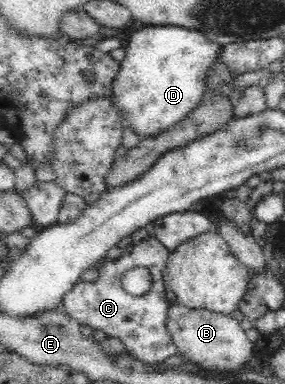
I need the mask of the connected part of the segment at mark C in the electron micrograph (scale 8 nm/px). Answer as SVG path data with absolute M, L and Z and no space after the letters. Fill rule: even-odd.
M148 235L130 253L97 263L98 279L94 282L78 280L64 295L62 307L72 319L82 325L90 325L102 338L120 339L125 351L141 363L149 366L161 364L178 353L166 327L166 314L171 302L165 296L162 274L166 271L168 256L169 249L155 235ZM132 267L145 267L150 272L152 283L144 295L130 295L122 287L122 275Z

